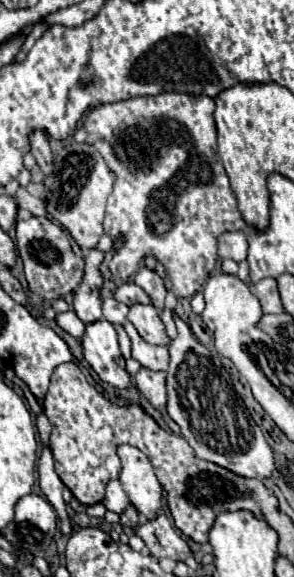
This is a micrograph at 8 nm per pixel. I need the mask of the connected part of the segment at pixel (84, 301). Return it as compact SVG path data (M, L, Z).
M93 249L87 253L85 257L85 275L81 285L75 289L75 297L73 297L73 309L77 313L77 317L85 323L97 323L103 319L101 315L101 285L103 285L103 277L99 273L99 265L103 261L105 253L99 249Z

